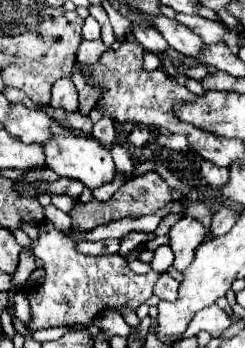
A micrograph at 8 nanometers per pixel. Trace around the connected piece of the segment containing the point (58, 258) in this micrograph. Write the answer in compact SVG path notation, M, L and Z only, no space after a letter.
M45 219L39 225L39 229L41 235L33 247L33 255L45 263L47 277L43 283L29 285L25 291L31 303L31 319L27 323L29 331L57 325L69 327L75 323L91 325L93 319L105 309L121 311L121 307L125 305L137 309L137 305L145 303L153 295L153 287L159 279L159 273L133 273L121 255L83 255L75 249L75 243L69 237L65 237L61 231L53 227L49 219Z

